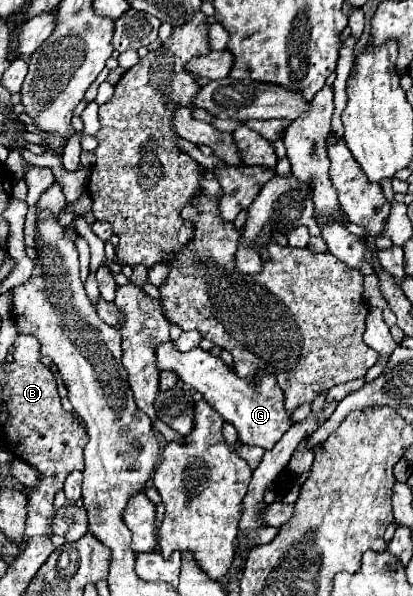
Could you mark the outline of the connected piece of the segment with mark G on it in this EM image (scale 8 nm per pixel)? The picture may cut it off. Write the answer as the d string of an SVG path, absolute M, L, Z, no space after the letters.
M164 341L156 347L156 367L158 371L174 371L180 381L200 391L204 399L224 417L224 421L230 421L236 427L242 443L268 449L274 447L274 443L290 429L290 415L284 411L284 395L274 375L262 373L260 385L254 389L252 381L240 379L234 369L222 363L220 357L214 357L200 347L182 353L174 347L174 341Z

